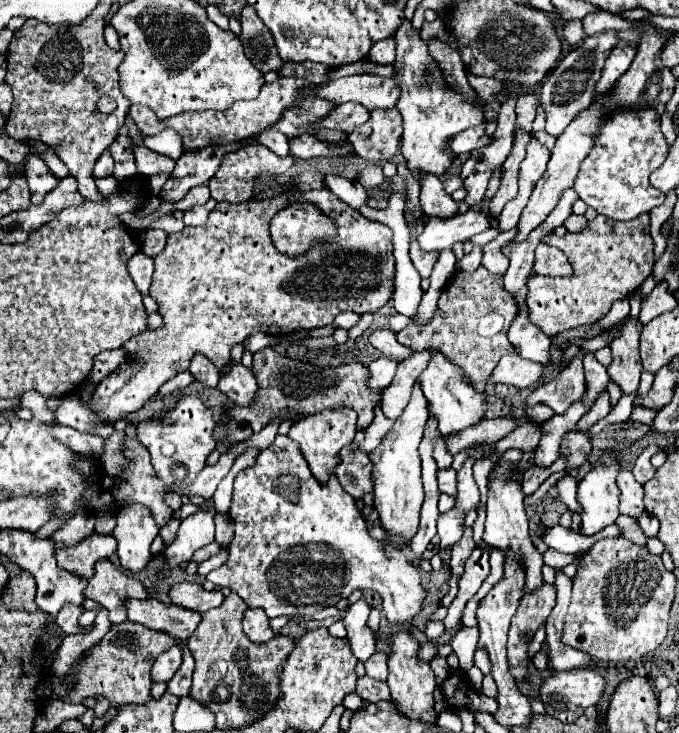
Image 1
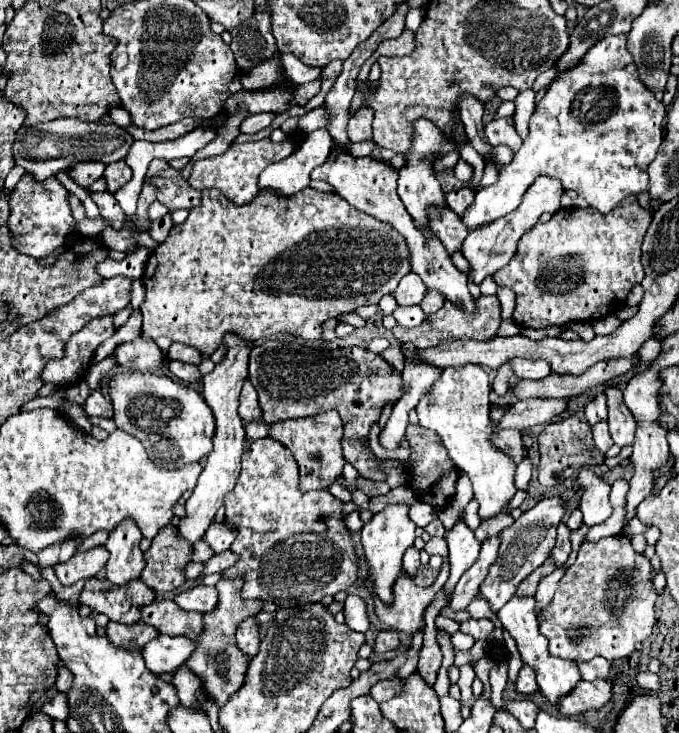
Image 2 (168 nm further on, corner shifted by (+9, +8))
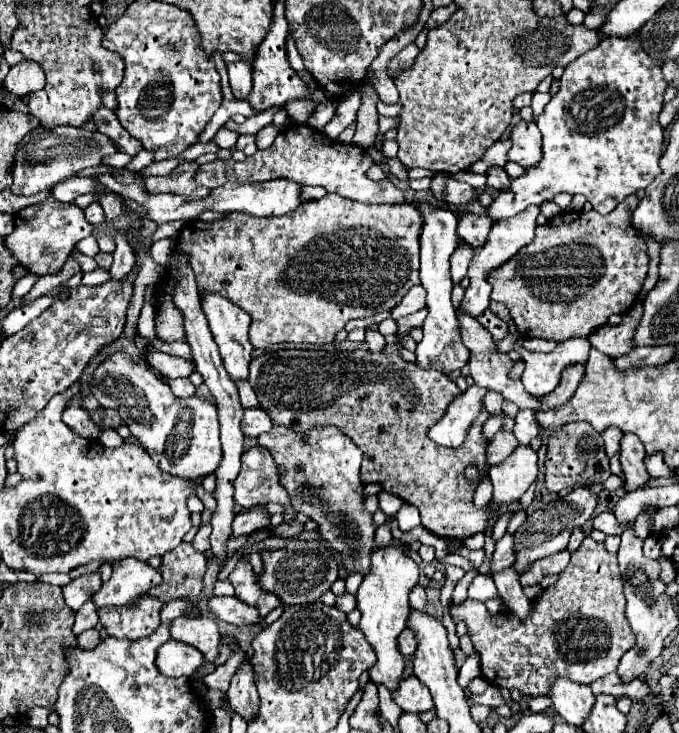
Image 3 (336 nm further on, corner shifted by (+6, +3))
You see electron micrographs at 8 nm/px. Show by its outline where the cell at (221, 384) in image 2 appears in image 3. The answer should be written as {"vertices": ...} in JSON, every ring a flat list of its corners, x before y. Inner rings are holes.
{"vertices":[[203,291,201,293,201,307,207,315,207,321,209,321,209,329,213,333,213,341,217,343,219,347,219,355,223,359,223,365,229,373,229,377,233,381,237,379,247,379,249,375,249,361,251,361,251,343,249,343,249,337,247,337,247,329,251,325,251,317,241,309,237,307,235,303,231,303,229,299,221,297,219,293,211,293,211,291]]}

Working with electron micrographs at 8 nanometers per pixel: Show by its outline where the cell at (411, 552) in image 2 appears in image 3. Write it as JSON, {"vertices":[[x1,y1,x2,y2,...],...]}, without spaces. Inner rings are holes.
{"vertices":[[417,585,411,593,411,609,419,611,419,613,427,611,427,595,425,595,425,589,421,585]]}

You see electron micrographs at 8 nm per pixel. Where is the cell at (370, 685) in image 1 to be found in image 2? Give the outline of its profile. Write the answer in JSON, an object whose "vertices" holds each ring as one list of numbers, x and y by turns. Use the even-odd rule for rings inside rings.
{"vertices":[[398,678,380,680,380,682,376,682,376,684,370,688,370,696,372,696,376,702,384,702,384,700,390,700,390,696,394,696,396,690,398,690]]}

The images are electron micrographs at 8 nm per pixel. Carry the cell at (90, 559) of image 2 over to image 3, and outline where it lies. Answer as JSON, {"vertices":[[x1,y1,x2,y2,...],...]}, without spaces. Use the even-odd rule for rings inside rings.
{"vertices":[[91,573,91,575,83,575,79,579,73,579,71,583,67,583,63,587,63,597,65,597,65,603,73,609,73,611,79,611,81,605,91,599,97,591,101,589,101,579,99,579,99,573]]}

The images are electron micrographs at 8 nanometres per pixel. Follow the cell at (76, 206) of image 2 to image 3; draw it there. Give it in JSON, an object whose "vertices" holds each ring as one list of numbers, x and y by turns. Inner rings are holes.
{"vertices":[[93,201,93,203,85,209,85,217,87,217,87,221,89,221,89,223,93,223,93,225,99,225,99,223,103,223,103,221,105,221,103,209,101,209,101,205,99,205,97,201]]}

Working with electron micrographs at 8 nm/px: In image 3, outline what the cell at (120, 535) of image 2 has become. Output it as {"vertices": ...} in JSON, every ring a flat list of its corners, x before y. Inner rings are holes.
{"vertices":[[117,561,113,563,113,575,103,583,101,591,93,595,97,609,103,607,129,607,155,585,161,585,161,573,143,561]]}

